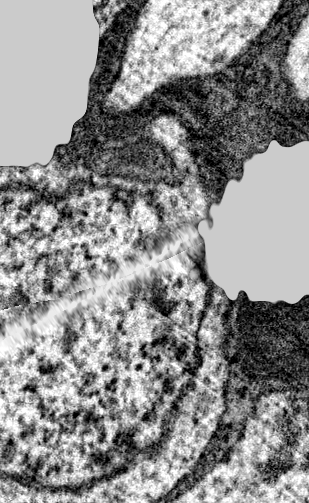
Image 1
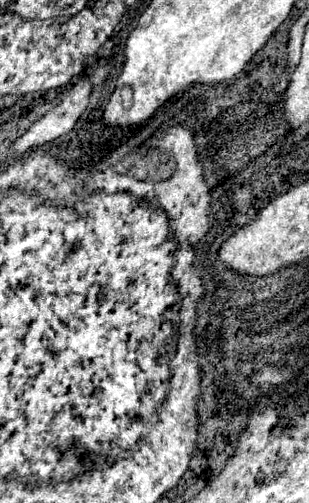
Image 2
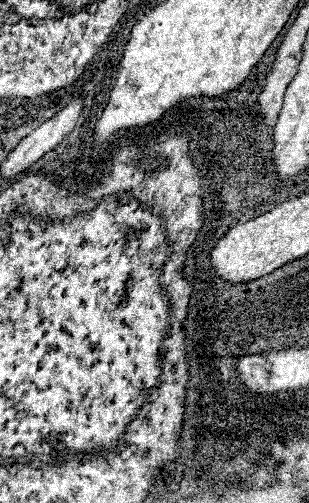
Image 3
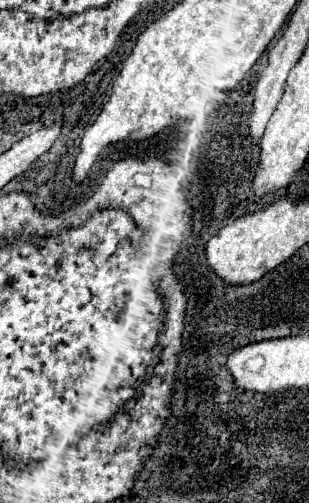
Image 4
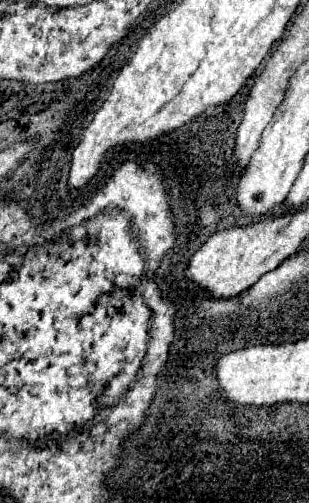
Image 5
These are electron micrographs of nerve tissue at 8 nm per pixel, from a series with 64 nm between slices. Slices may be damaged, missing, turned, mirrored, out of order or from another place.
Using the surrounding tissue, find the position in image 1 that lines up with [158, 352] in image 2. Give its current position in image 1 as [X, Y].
[175, 347]

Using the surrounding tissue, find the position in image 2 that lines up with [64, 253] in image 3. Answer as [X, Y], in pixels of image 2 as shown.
[58, 255]

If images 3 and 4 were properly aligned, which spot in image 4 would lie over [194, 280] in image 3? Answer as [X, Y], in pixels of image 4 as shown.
[200, 274]

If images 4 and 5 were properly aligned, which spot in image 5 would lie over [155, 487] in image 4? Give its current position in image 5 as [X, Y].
[152, 494]

